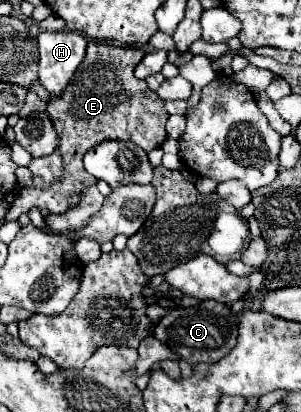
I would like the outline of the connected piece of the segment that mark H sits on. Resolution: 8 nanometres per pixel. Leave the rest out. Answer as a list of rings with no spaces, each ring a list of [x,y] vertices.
[[[70,30],[40,32],[38,34],[38,80],[50,96],[62,96],[74,72],[86,56],[88,40]]]

